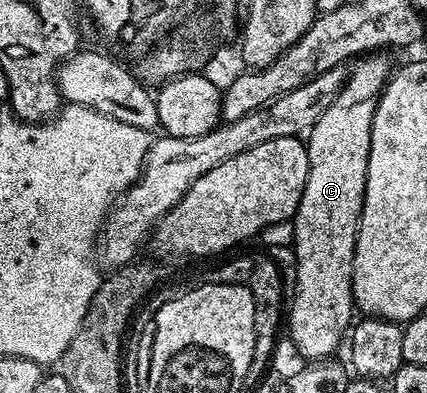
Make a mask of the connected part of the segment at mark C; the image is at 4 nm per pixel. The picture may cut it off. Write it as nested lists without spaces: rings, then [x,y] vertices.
[[[366,53],[349,68],[346,83],[340,93],[324,109],[324,113],[314,122],[308,132],[306,152],[308,153],[308,181],[300,197],[300,205],[292,220],[294,240],[292,246],[296,253],[296,285],[292,289],[294,300],[288,303],[288,323],[290,319],[290,339],[294,347],[306,361],[322,361],[338,346],[343,346],[352,320],[356,315],[354,294],[352,293],[352,269],[358,240],[358,222],[362,216],[362,206],[366,196],[366,178],[368,177],[368,157],[370,156],[370,138],[374,110],[378,108],[378,96],[381,95],[387,79],[392,74],[392,66],[382,53]]]

